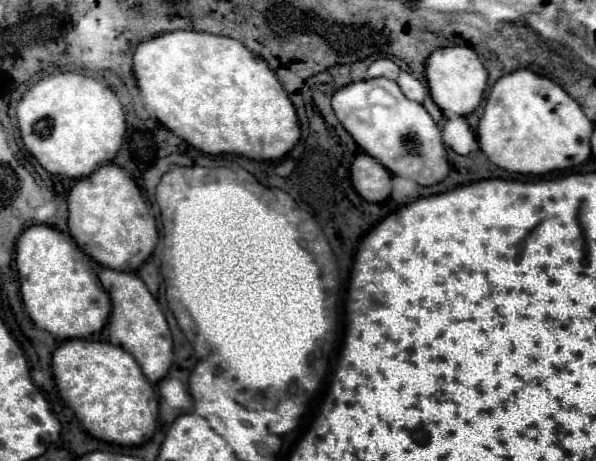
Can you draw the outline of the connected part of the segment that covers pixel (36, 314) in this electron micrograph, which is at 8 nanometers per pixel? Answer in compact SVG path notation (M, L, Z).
M30 226L16 242L20 294L32 322L60 340L86 338L100 332L110 314L110 298L102 290L88 256L76 242L52 226Z

